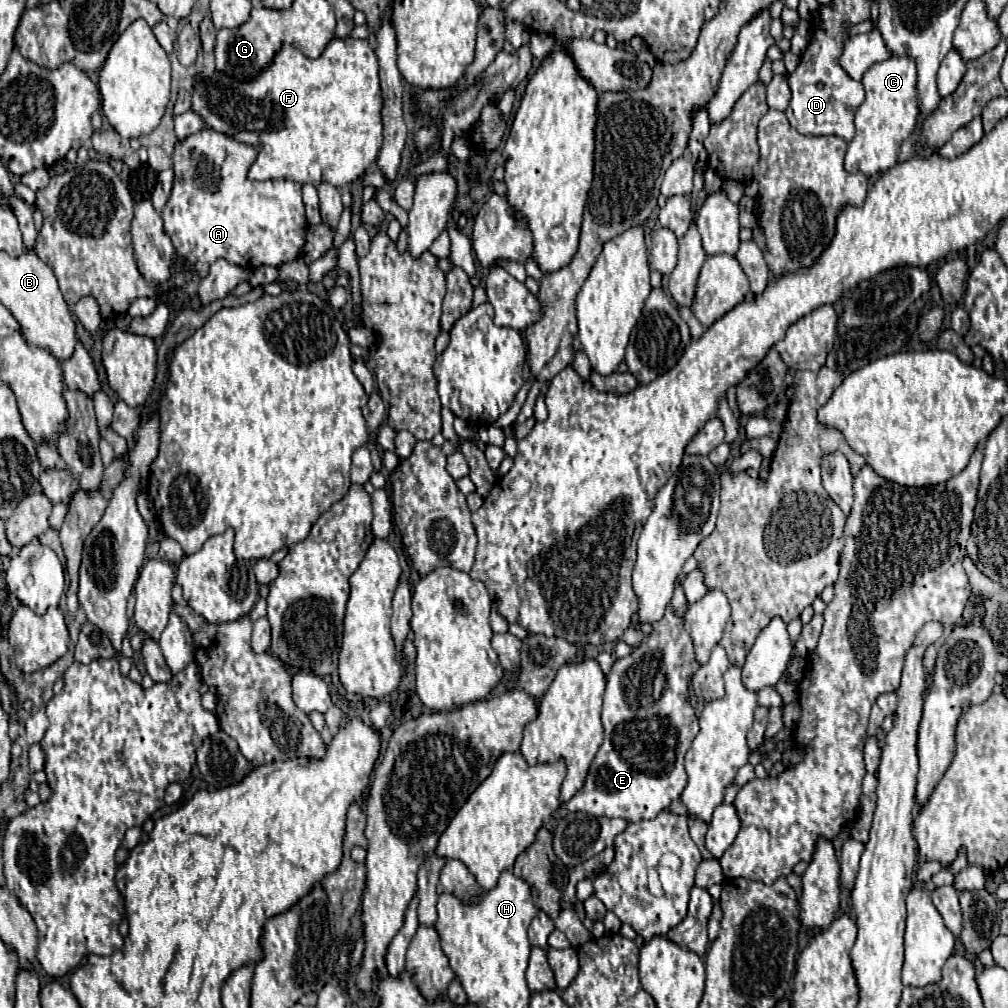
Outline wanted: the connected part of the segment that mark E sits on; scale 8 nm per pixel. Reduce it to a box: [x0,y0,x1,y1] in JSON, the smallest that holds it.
[554,607,700,823]

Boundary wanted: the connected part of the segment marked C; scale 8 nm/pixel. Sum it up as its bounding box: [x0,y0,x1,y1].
[844,57,916,177]

